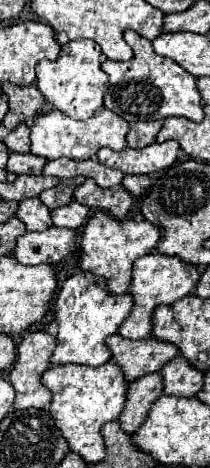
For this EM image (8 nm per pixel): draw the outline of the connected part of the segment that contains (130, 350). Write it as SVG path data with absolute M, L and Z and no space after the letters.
M120 334L108 336L114 362L124 370L126 380L136 380L144 374L162 370L176 354L178 348L170 342L150 336L148 340L128 340Z

